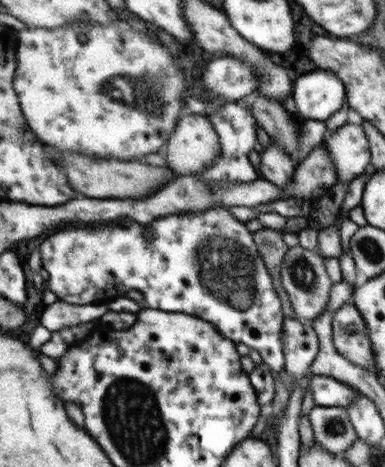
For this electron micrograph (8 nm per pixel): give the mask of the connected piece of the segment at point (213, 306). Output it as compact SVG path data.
M217 205L196 213L181 213L158 217L147 229L151 229L153 238L147 238L145 227L131 220L128 227L116 222L101 229L87 227L55 230L44 240L39 250L43 268L49 273L48 289L58 296L58 300L72 305L107 305L122 297L126 291L136 289L144 296L145 307L164 312L186 313L209 321L216 329L234 343L243 343L256 350L274 373L284 370L282 335L284 314L280 297L274 290L272 276L258 254L252 233L244 222L236 220L229 211L230 207Z

